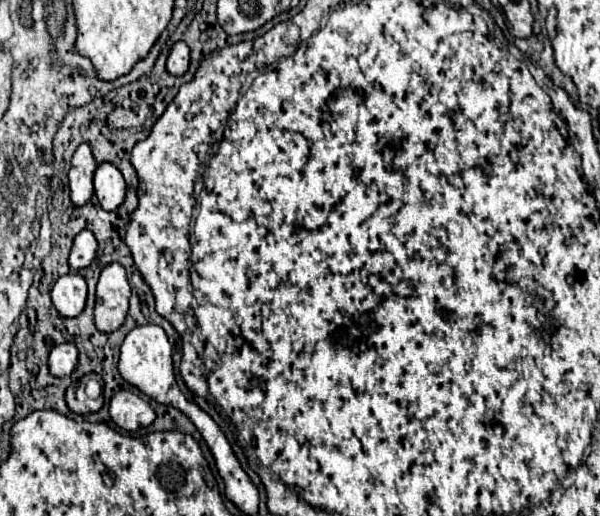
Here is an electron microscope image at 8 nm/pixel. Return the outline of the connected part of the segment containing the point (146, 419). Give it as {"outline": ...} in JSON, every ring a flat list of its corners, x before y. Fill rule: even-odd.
{"outline":[[120,390,110,400,110,418,114,424,122,430,134,432,138,428,146,428,154,422,156,414,148,402,144,402,140,396]]}

